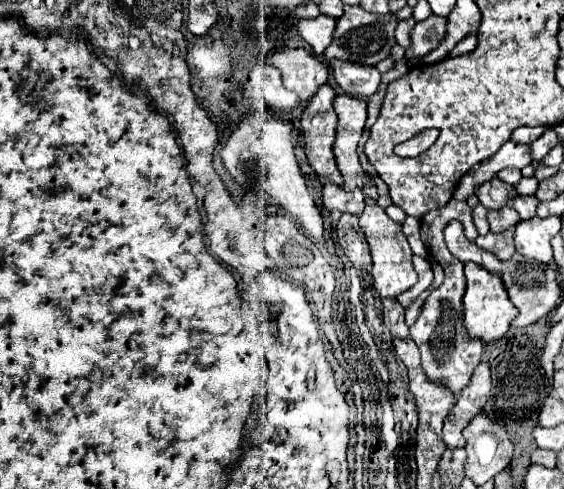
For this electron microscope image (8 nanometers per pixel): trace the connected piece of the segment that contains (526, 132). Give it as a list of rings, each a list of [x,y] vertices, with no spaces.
[[[516,128],[510,136],[510,140],[520,142],[520,144],[530,144],[532,138],[540,136],[540,132],[544,132],[544,128]]]

